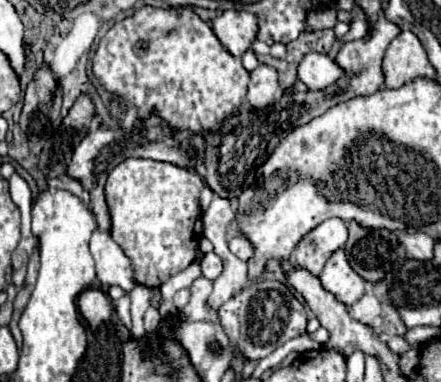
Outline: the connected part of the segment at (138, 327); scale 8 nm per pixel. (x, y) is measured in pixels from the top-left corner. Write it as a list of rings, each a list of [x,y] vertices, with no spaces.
[[[138,287],[138,289],[130,291],[130,299],[132,299],[130,308],[132,320],[131,336],[136,340],[141,340],[146,335],[144,330],[144,313],[150,307],[150,293],[148,293],[148,289]]]

